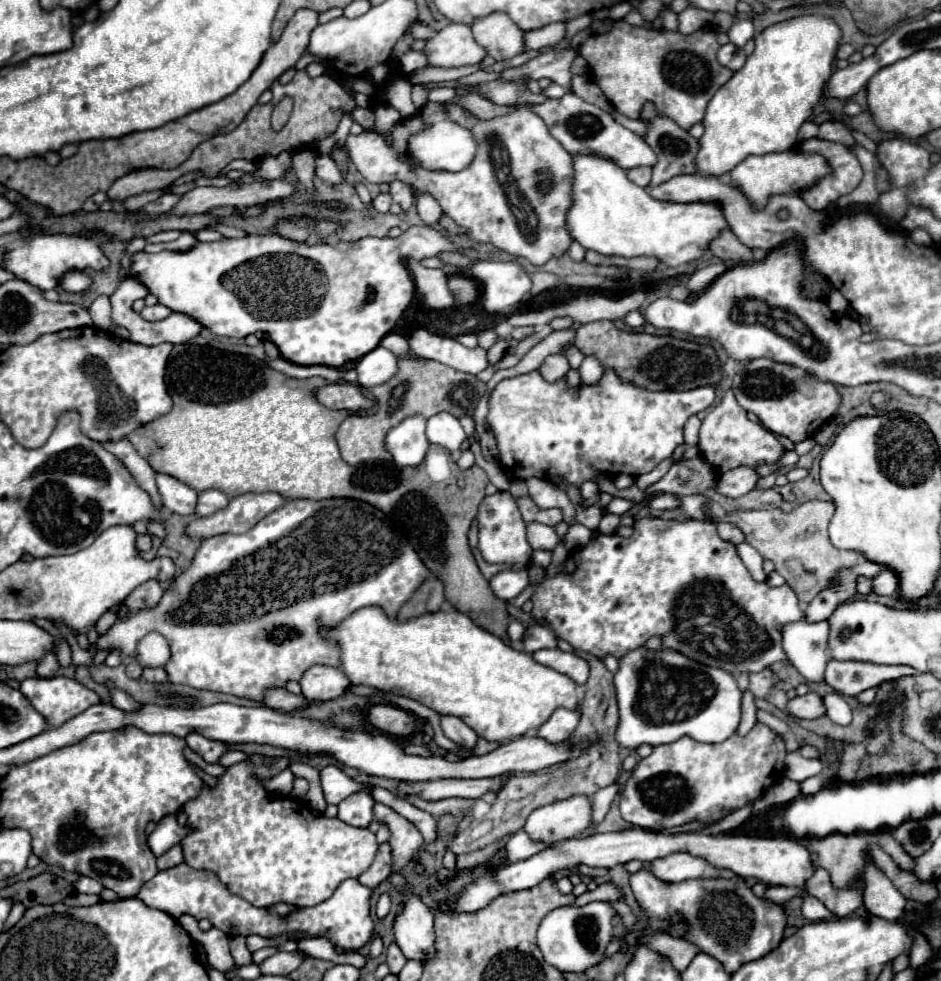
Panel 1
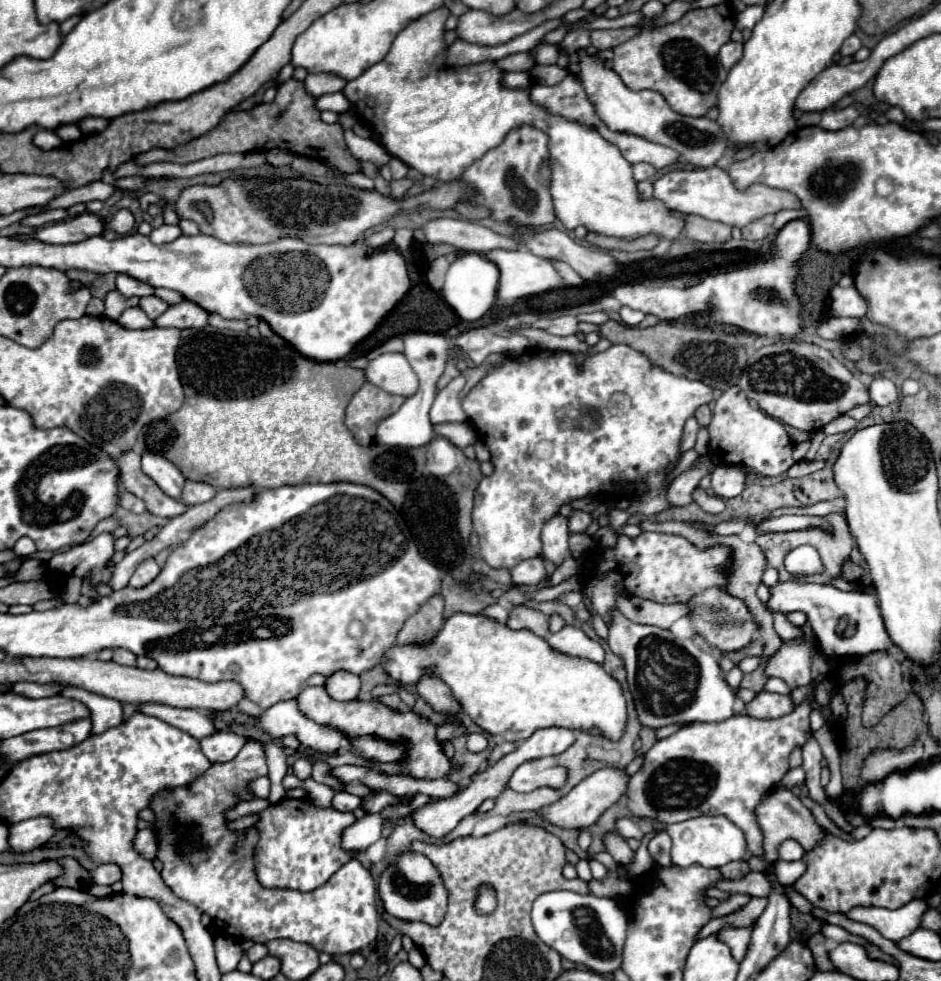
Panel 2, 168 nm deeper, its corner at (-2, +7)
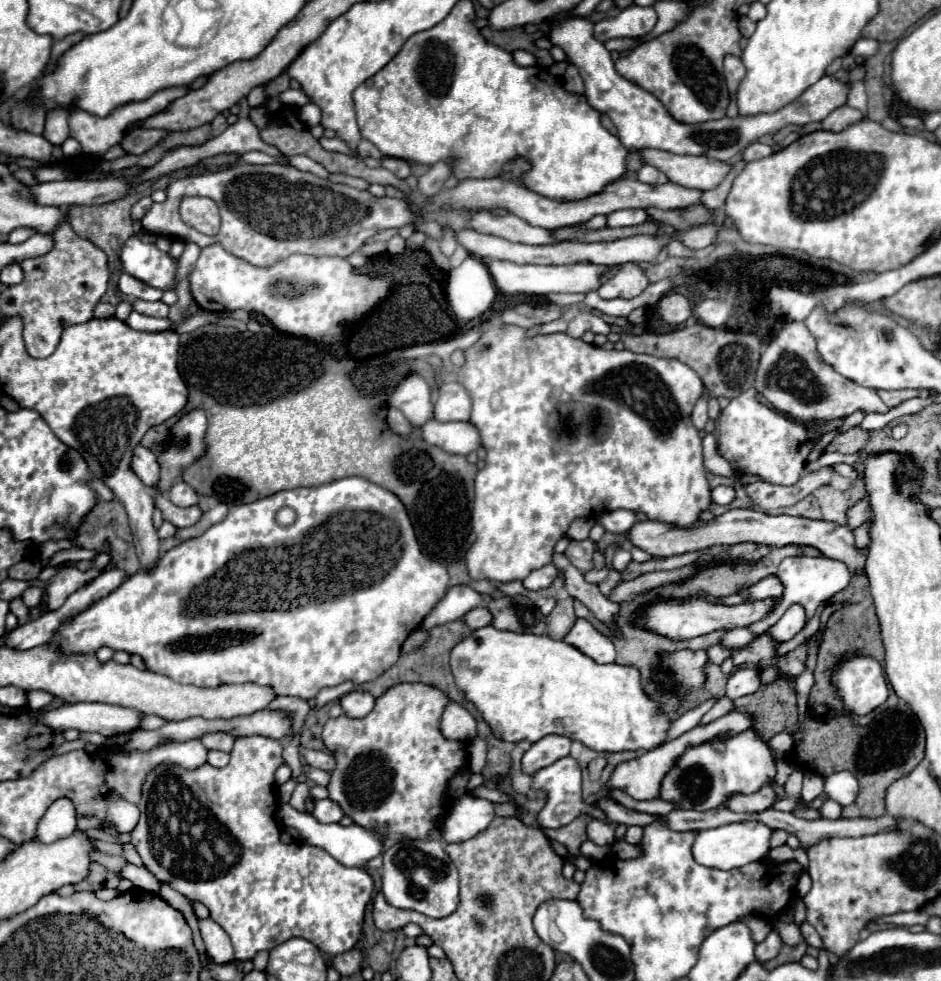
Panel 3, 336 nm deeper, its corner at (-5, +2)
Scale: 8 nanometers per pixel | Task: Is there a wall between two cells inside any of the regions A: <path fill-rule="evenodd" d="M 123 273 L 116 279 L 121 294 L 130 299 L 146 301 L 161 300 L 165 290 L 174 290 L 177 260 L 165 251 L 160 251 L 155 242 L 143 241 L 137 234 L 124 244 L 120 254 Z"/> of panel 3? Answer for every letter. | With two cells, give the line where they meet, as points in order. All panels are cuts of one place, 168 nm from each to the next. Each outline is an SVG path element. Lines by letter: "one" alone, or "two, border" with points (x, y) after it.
A: two, border (123, 272), (127, 272), (147, 284), (164, 290)

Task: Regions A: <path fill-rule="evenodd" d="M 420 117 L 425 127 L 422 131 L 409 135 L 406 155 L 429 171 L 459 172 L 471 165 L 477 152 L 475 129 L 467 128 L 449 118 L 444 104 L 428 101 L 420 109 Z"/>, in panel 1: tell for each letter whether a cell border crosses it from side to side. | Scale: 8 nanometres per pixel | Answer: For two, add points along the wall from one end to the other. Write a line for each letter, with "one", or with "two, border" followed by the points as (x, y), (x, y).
A: one

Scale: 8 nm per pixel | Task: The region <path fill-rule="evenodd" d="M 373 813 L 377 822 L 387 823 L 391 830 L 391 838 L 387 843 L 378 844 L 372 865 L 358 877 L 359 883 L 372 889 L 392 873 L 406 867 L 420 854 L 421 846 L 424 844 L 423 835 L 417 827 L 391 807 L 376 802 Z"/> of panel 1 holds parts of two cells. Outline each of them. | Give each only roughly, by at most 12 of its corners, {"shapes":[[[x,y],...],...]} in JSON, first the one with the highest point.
{"shapes":[[[376,802],[377,822],[391,830],[392,870],[420,854],[423,835],[411,821]],[[389,842],[378,844],[375,860],[359,875],[359,883],[375,888],[392,870]]]}

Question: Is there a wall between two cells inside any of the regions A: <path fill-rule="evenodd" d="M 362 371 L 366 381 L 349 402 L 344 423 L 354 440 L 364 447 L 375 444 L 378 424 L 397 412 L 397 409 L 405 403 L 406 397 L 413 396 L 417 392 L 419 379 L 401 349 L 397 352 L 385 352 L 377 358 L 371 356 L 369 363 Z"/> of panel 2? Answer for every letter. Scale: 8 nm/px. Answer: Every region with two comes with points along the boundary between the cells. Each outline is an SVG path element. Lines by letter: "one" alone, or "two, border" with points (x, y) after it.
A: two, border (365, 381), (369, 381), (390, 393), (406, 396)

